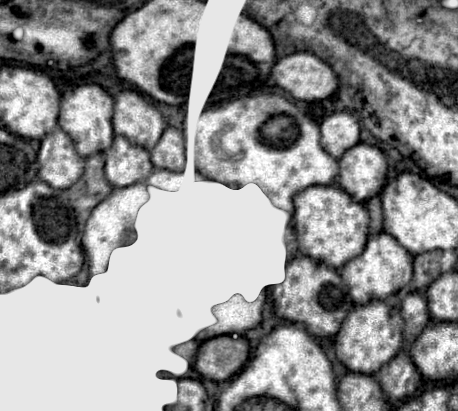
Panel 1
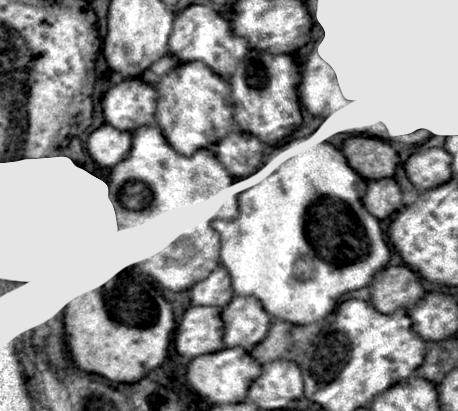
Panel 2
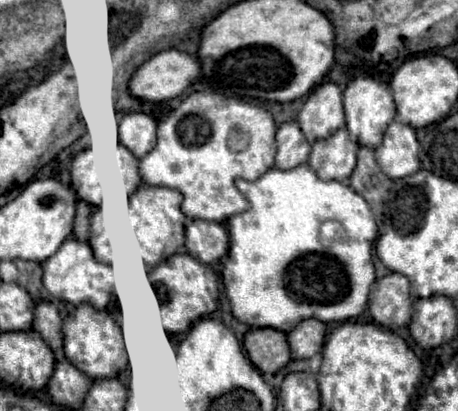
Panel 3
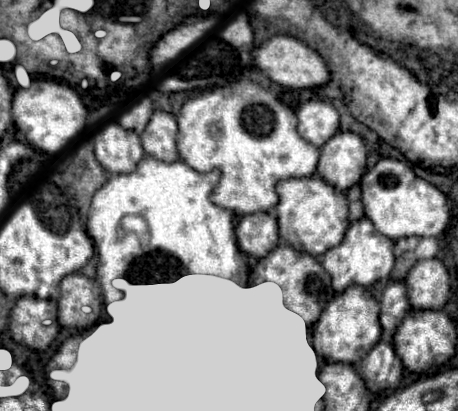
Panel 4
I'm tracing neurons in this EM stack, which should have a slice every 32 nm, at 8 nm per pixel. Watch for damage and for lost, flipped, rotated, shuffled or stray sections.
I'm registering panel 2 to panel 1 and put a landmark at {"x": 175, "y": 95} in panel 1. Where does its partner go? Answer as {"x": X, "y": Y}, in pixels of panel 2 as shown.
{"x": 161, "y": 309}

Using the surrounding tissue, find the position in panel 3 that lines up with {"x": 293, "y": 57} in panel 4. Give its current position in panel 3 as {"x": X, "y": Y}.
{"x": 157, "y": 71}

